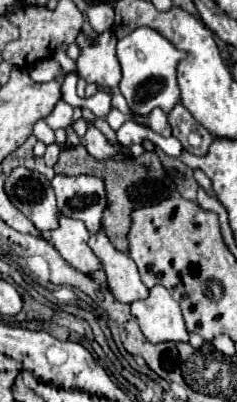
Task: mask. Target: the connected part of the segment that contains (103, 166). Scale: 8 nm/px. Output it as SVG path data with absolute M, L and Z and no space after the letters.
M83 146L75 150L61 150L57 164L53 166L55 174L65 174L65 176L79 176L79 174L93 174L103 178L105 190L109 194L109 210L105 210L103 218L103 230L109 234L109 240L113 246L121 252L127 252L129 242L127 242L127 232L131 228L131 212L141 208L141 206L153 206L163 200L167 200L175 188L173 178L167 174L163 168L159 156L155 152L145 152L137 158L127 158L127 160L97 160L93 158Z

